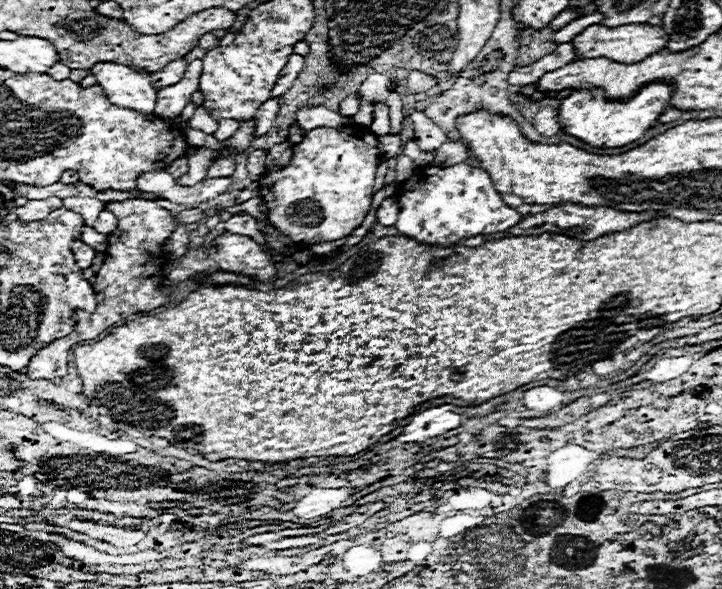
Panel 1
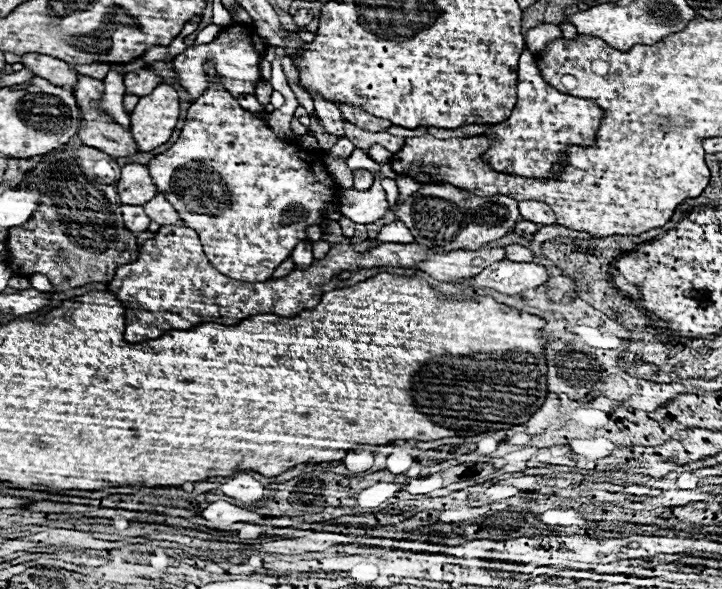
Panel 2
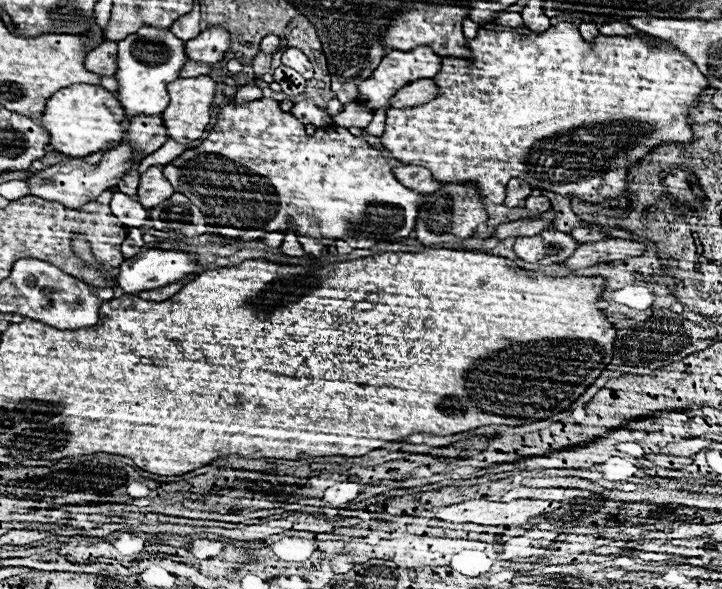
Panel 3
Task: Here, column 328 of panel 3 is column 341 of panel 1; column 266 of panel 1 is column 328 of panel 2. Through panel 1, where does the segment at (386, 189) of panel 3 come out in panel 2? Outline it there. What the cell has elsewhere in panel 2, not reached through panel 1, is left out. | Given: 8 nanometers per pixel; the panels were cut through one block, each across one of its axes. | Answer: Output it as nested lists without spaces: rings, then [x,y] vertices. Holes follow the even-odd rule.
[[[218,82],[192,102],[180,138],[166,152],[150,160],[150,176],[158,192],[168,198],[184,224],[198,232],[212,266],[224,276],[244,282],[268,280],[274,268],[292,254],[296,244],[308,238],[306,228],[324,222],[326,210],[340,198],[340,192],[336,196],[332,176],[326,172],[318,156],[310,152],[306,154],[296,140],[278,138],[266,120],[244,110]]]

